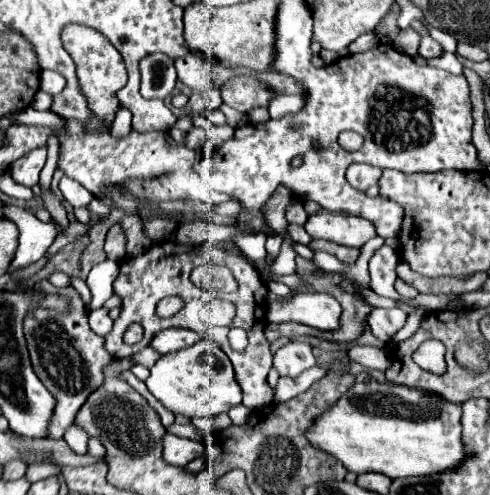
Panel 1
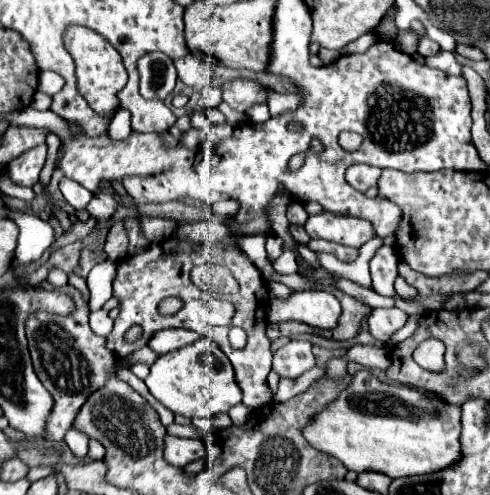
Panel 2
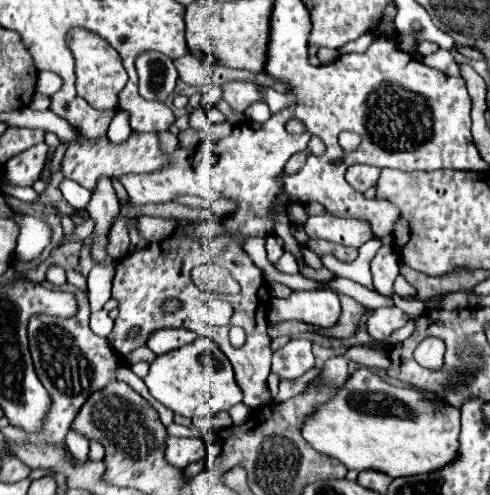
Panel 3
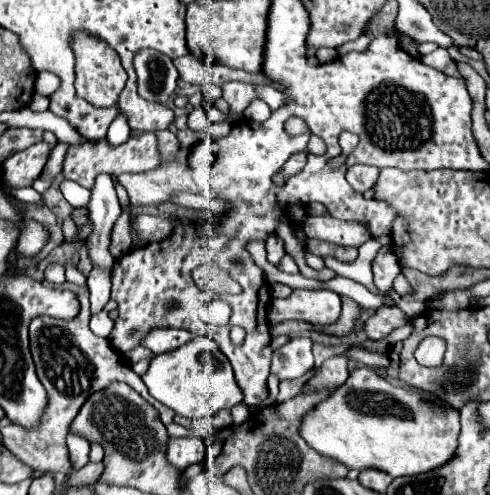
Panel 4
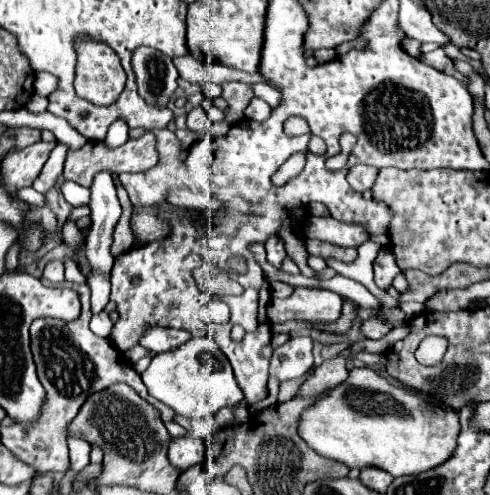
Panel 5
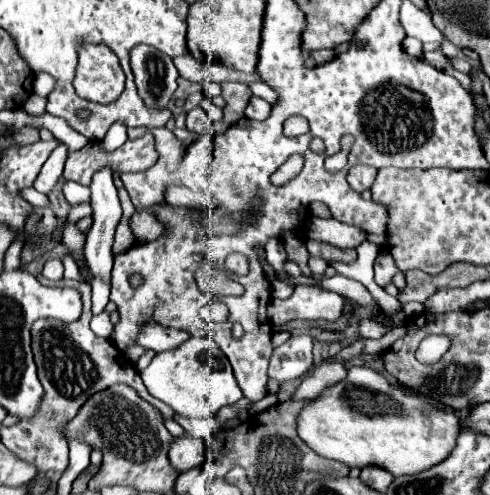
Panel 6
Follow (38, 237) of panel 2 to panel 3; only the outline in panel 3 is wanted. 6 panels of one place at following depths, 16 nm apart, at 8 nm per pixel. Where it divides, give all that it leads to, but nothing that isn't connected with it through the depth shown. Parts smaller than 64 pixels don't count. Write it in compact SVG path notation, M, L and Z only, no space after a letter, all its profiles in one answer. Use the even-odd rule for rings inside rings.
M18 212L18 216L14 218L20 228L18 246L15 249L16 263L36 260L42 250L52 242L52 228L46 222L22 212Z

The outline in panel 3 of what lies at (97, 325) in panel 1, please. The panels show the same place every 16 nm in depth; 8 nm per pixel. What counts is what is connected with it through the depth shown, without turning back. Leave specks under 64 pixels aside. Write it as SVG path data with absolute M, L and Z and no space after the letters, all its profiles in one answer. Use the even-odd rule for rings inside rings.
M98 310L92 312L90 316L90 328L98 334L98 336L108 336L112 332L112 320L108 318L106 310Z

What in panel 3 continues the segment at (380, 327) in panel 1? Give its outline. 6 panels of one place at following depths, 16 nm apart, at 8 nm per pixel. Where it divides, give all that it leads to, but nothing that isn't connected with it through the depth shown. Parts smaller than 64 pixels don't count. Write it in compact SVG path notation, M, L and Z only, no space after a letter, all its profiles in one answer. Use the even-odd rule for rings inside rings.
M376 308L368 318L368 332L374 340L386 340L394 330L402 328L408 316L400 308Z

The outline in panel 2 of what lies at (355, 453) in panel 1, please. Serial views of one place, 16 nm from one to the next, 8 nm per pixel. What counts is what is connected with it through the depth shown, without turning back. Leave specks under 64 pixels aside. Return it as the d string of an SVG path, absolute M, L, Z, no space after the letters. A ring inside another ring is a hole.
M362 370L324 414L310 420L304 436L316 450L338 458L356 474L380 472L406 478L434 474L460 462L460 430L460 406L410 386L380 382Z

